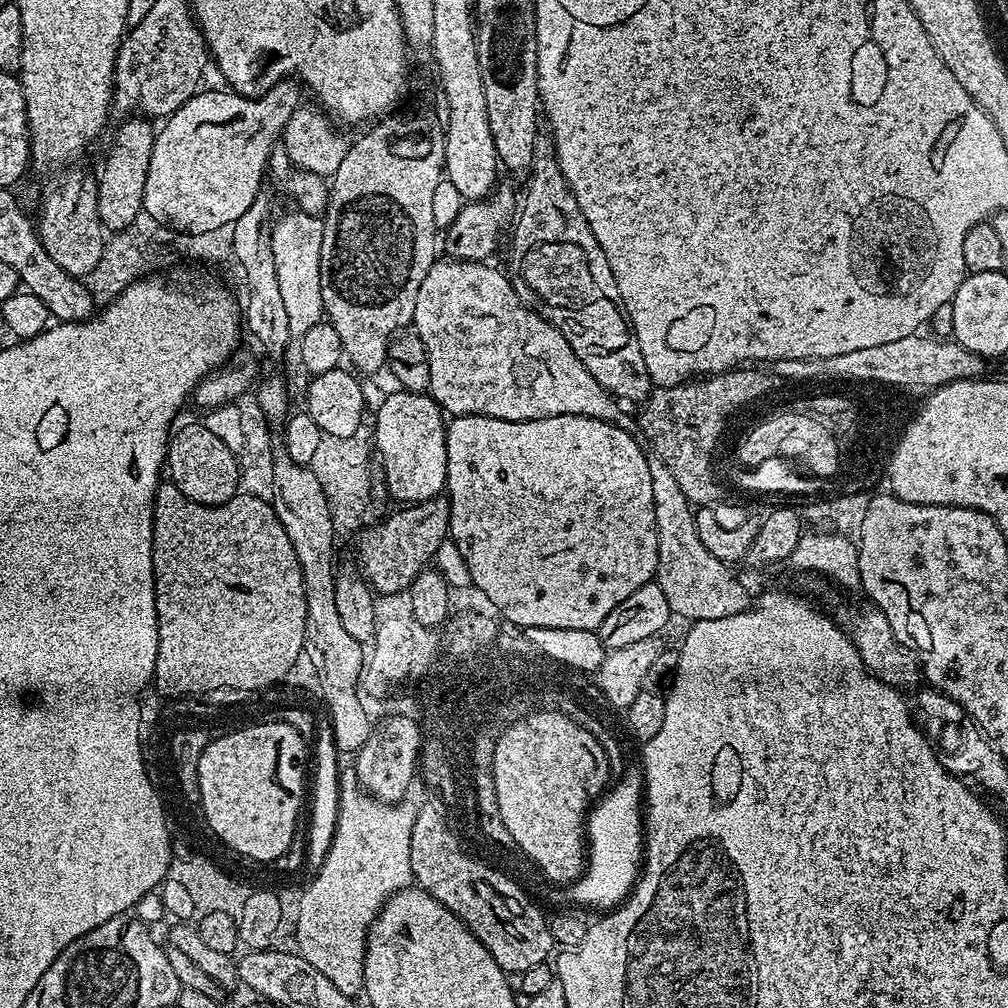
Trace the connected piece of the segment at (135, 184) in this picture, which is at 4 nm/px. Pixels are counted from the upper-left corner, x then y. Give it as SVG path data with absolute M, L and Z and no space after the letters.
M128 118L116 132L112 149L104 160L104 173L96 181L98 190L98 218L109 233L126 230L141 219L146 194L146 174L150 170L150 154L154 154L157 129L148 118Z

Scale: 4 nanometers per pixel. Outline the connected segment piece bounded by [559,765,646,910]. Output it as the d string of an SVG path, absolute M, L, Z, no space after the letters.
M629 765L625 767L615 784L592 806L586 821L588 847L586 875L576 888L563 887L559 892L566 906L592 906L599 910L611 910L623 903L629 895L643 865L643 843L646 830L644 817L643 771Z

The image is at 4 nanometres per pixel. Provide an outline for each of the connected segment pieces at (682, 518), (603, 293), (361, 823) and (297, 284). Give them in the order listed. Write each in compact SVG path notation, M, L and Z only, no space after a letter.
M644 448L644 457L650 466L650 480L654 486L654 516L656 518L656 533L658 534L658 566L654 577L655 583L662 586L662 594L666 594L666 602L670 602L673 617L695 622L698 620L713 620L714 618L730 618L734 614L742 614L750 606L750 596L740 585L740 580L732 576L733 569L724 564L706 546L702 546L702 538L698 538L696 513L694 505L682 494L682 486L678 486L674 474L670 474L670 466L658 458L652 448Z
M541 134L536 138L536 157L532 163L530 179L532 181L528 184L528 193L522 196L510 232L512 257L508 260L506 275L512 282L512 289L525 306L540 315L547 324L553 324L564 335L574 354L578 354L582 366L594 374L596 381L607 392L611 392L621 402L647 400L654 385L646 370L646 358L642 358L642 346L638 346L632 321L624 311L622 294L618 294L618 282L614 282L614 270L610 270L610 262L606 262L606 254L602 254L602 246L598 246L598 238L594 238L594 230L590 230L578 206L578 198L574 198L572 188L562 174L551 135Z
M348 766L340 773L340 812L337 815L336 833L333 834L332 845L329 852L325 856L320 868L315 869L314 876L316 878L308 884L308 896L306 902L299 907L296 914L296 944L300 955L304 956L306 962L310 962L315 969L321 974L326 974L331 982L334 982L338 990L344 995L356 998L361 995L364 986L364 951L368 945L368 929L372 927L376 921L376 913L384 907L384 904L396 892L409 887L413 883L412 867L410 866L410 836L414 830L414 822L416 821L416 808L408 805L408 802L397 802L395 804L386 804L382 800L375 800L373 796L368 795L363 788L360 787L360 779L356 773L355 767Z
M301 215L300 220L280 220L274 224L274 271L278 274L278 291L282 294L286 314L290 317L293 337L301 338L311 327L325 319L322 306L322 258L323 219Z

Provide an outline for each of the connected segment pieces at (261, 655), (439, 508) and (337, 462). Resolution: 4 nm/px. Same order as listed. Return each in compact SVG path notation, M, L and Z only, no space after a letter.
M170 482L161 483L152 503L152 572L156 576L156 618L161 622L161 647L159 661L160 688L164 692L196 692L196 689L216 688L216 685L248 688L253 694L285 679L287 671L304 651L306 634L306 590L302 586L302 566L290 538L276 517L269 501L238 494L230 502L211 508L194 502Z
M441 494L421 504L409 504L399 510L401 512L386 517L377 528L365 527L359 533L359 571L381 597L392 596L395 592L407 593L416 575L429 567L428 559L443 546L444 540L446 544L450 536L450 502L447 495Z
M323 435L308 467L322 485L322 490L330 506L333 526L339 533L357 531L362 525L362 518L371 505L370 454L371 445L354 438L340 439Z

